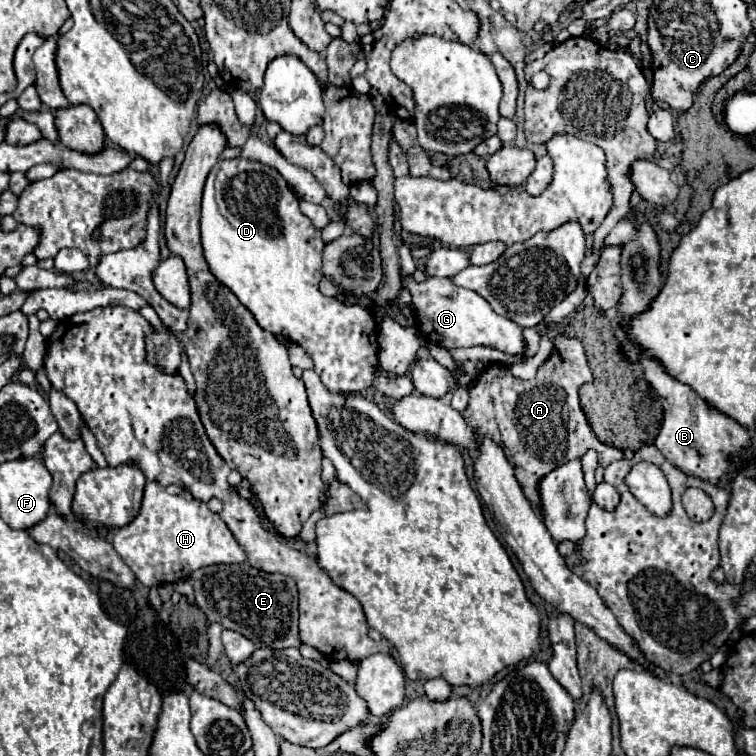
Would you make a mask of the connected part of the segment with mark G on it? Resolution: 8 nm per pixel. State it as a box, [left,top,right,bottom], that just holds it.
[404,276,526,360]

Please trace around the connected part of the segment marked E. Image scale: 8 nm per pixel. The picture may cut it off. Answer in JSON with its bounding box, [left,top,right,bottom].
[188,562,300,650]

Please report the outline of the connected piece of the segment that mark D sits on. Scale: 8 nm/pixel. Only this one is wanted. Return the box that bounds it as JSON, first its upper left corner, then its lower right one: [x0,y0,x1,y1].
[200,158,380,394]

